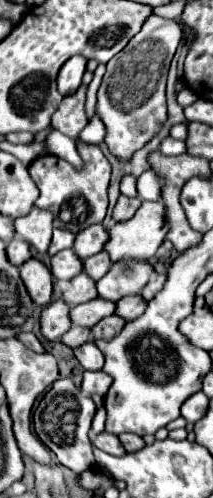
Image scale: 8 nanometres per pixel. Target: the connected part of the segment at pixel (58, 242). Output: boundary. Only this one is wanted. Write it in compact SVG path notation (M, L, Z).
M55 228L55 230L53 230L53 242L51 242L47 254L53 256L53 254L57 254L59 250L71 248L73 242L75 242L75 234L73 234L73 232L67 232L67 230L59 230L59 228Z

